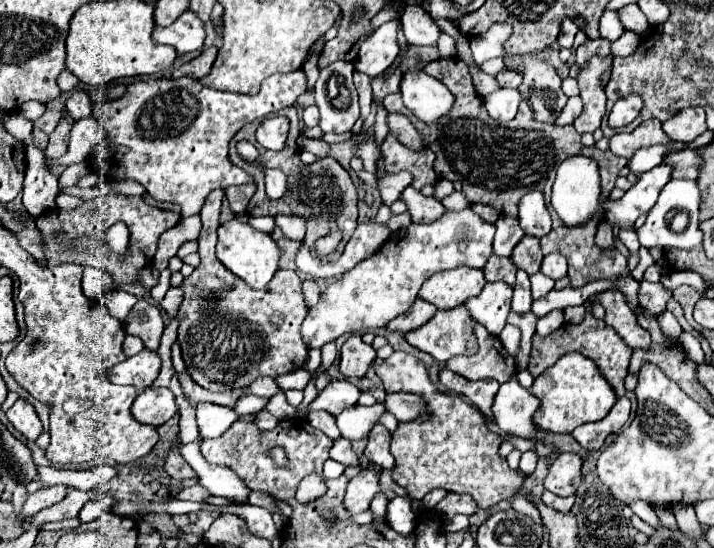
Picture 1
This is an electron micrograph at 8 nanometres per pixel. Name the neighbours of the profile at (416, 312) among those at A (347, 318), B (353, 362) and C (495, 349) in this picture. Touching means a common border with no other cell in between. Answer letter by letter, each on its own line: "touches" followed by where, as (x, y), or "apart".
A: touches (403, 312)
B: apart
C: apart

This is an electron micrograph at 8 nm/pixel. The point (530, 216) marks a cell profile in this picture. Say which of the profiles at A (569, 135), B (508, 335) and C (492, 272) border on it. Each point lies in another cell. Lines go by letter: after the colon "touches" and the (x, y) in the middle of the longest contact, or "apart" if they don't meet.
A: touches (532, 191)
B: apart
C: apart

